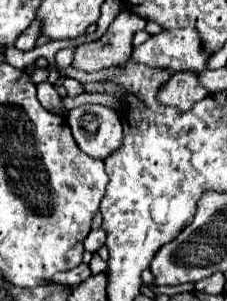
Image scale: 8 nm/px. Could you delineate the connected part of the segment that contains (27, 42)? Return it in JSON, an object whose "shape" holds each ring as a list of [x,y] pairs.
{"shape":[[[32,21],[32,25],[18,37],[18,41],[16,41],[16,47],[18,49],[22,49],[22,51],[28,51],[28,49],[32,49],[34,47],[34,41],[38,39],[38,35],[40,35],[40,27],[36,27],[36,21]]]}

